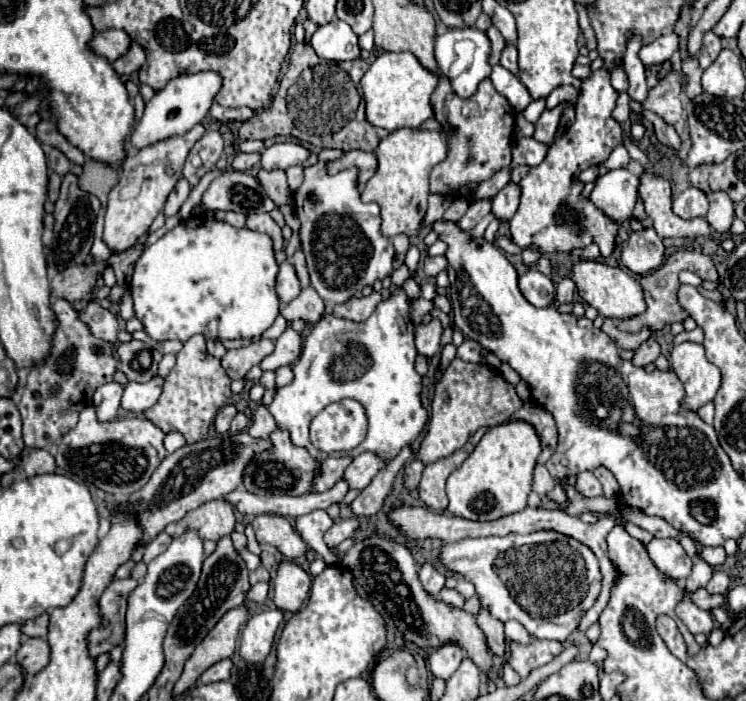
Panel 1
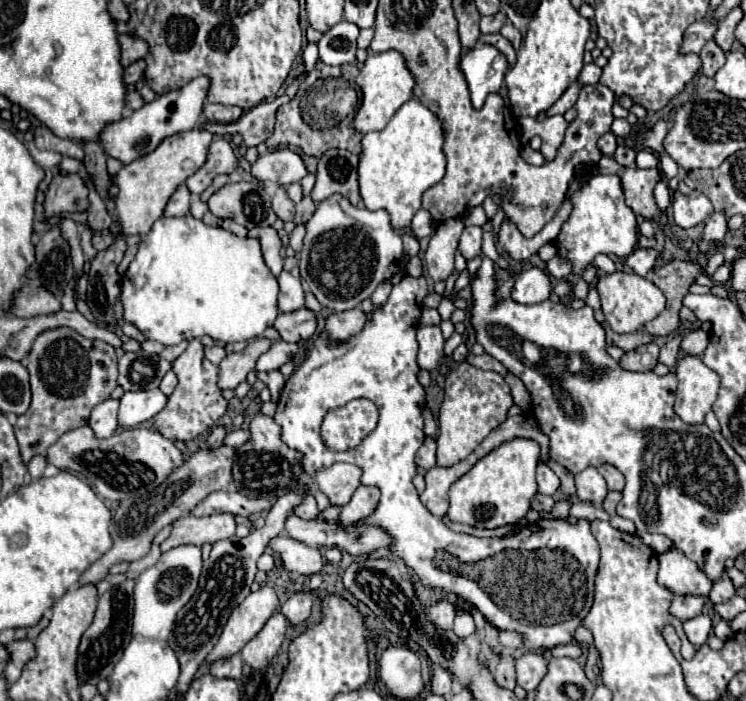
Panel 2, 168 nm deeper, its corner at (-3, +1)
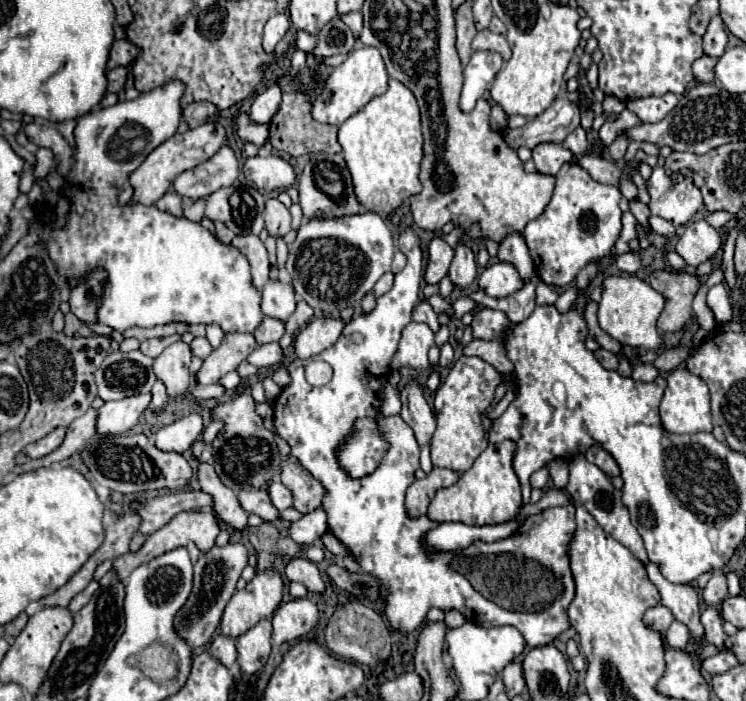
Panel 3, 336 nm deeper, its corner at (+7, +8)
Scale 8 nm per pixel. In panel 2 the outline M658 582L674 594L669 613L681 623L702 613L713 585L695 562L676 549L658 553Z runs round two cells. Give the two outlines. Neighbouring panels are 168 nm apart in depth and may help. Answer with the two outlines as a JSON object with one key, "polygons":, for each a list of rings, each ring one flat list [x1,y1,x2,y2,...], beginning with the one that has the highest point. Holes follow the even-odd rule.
{"polygons":[[[681,551,658,553,658,582,674,596,708,598,713,582]],[[674,596,671,606,669,606,669,613,672,618,676,618,681,623,697,617,702,613,702,609,706,603,706,598,700,596,682,598,680,596]]]}

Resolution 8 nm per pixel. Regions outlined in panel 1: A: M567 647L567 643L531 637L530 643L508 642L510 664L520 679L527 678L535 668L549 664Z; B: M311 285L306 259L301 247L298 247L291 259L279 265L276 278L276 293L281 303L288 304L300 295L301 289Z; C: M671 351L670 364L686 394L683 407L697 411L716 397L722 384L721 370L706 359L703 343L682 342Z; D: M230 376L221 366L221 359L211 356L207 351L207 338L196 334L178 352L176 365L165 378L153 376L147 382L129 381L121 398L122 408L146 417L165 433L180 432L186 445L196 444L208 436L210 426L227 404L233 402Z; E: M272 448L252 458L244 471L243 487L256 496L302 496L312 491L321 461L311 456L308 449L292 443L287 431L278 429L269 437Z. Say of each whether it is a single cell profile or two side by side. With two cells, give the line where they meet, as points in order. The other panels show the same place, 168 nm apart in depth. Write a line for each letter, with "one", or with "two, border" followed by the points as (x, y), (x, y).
A: one
B: two, border (290, 260), (295, 274), (301, 288)
C: one
D: two, border (165, 378), (156, 401), (142, 415)
E: one

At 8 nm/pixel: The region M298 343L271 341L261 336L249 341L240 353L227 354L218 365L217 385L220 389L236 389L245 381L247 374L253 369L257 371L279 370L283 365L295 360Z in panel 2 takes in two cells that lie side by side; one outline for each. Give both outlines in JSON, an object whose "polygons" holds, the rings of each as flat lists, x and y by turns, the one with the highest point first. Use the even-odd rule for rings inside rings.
{"polygons":[[[261,336,249,341,240,353,227,354,218,365,217,385,220,389,236,389,245,381,247,374,255,369,259,356,270,349,272,341]],[[275,340,272,342,270,349,259,356,255,369,262,372,279,370,290,360,297,359,295,353,297,353,299,348,300,345,298,343,286,343]]]}

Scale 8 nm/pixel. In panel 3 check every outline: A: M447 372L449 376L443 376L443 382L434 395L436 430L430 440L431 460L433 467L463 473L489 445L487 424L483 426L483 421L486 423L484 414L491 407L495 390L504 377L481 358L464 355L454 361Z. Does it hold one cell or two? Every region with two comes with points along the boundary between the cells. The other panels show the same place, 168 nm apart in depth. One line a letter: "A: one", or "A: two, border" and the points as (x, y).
A: one

